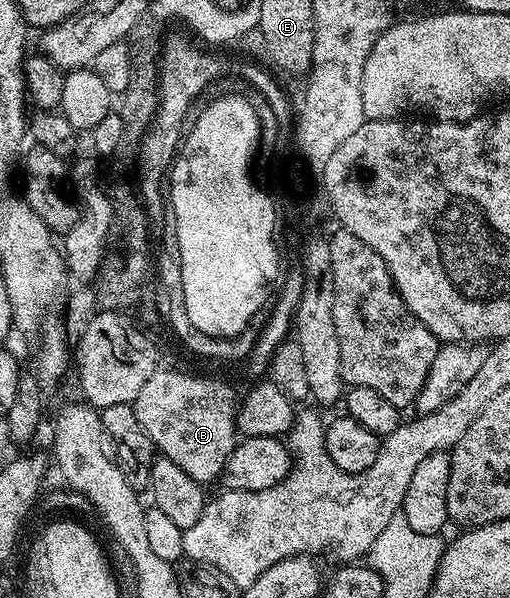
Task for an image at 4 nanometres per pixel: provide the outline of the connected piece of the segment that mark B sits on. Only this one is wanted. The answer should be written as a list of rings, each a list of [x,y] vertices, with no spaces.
[[[190,373],[187,378],[182,375],[157,375],[148,380],[146,388],[140,391],[140,396],[132,403],[136,412],[136,420],[140,420],[140,428],[152,440],[155,451],[161,457],[172,460],[182,471],[188,472],[192,480],[203,484],[217,483],[222,476],[222,469],[228,464],[240,435],[236,425],[236,415],[240,405],[239,399],[234,399],[234,390],[226,382],[218,378],[200,378]]]

